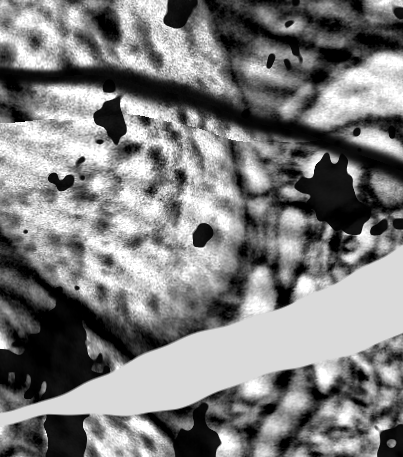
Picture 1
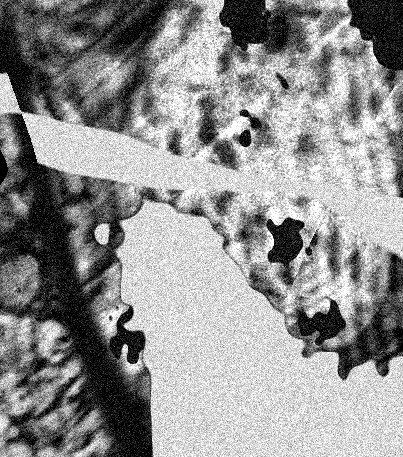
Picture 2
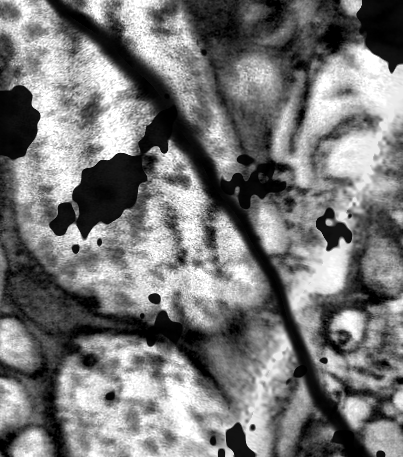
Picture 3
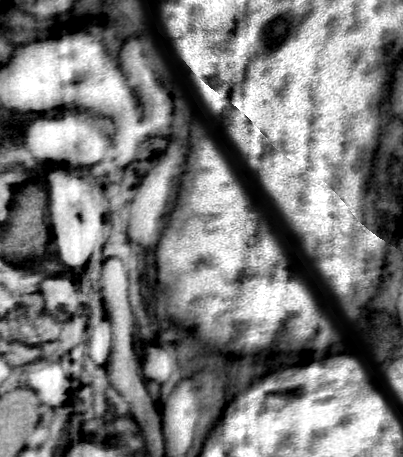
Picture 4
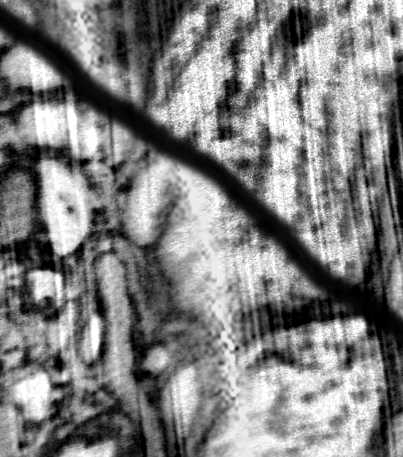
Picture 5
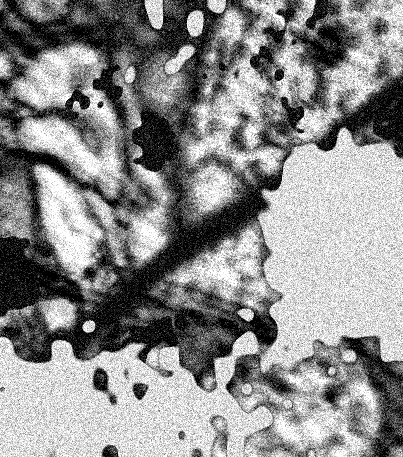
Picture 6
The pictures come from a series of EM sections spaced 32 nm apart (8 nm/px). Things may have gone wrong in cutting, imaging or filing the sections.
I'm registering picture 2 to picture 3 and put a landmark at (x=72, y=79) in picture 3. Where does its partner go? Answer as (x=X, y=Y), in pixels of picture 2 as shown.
(x=323, y=113)

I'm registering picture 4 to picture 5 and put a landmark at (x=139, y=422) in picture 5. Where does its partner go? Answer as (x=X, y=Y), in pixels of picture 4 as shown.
(x=148, y=426)

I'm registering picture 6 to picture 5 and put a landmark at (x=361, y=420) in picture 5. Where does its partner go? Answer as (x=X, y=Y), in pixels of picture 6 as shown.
(x=356, y=451)

